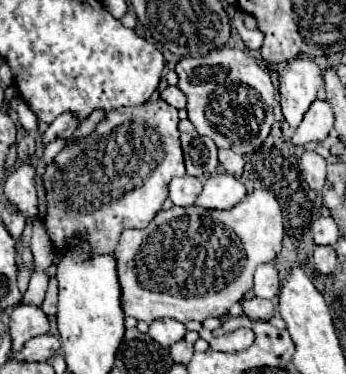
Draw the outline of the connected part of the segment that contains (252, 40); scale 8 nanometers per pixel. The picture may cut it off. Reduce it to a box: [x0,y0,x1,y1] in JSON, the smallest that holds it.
[234,17,264,49]

